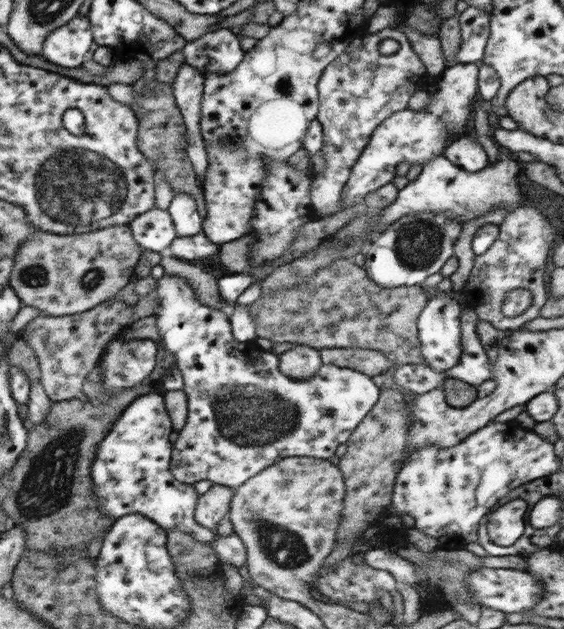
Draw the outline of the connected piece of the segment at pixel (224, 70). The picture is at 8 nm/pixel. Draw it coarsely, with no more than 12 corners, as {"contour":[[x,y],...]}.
{"contour":[[220,29],[183,46],[184,64],[203,77],[243,62],[240,38]]}

